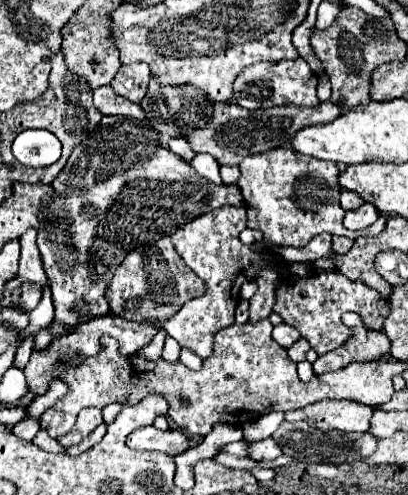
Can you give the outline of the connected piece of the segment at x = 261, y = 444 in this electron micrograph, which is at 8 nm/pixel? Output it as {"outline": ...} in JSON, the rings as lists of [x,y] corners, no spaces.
{"outline":[[[262,439],[258,443],[250,443],[248,457],[256,459],[256,461],[260,461],[260,459],[276,459],[278,455],[282,455],[282,451],[280,451],[278,443],[272,441],[272,439]]]}

